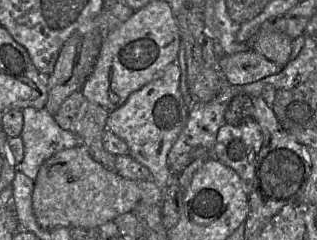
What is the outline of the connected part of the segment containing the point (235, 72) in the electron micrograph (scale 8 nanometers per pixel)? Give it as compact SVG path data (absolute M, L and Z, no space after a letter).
M253 49L221 55L217 63L229 84L249 84L277 74L283 69L283 66L270 61Z

